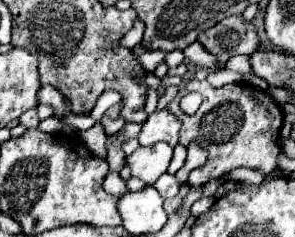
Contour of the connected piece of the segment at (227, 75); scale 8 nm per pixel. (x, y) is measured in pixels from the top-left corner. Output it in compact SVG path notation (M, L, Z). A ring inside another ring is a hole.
M223 68L216 72L211 71L207 76L207 81L215 87L221 87L229 83L241 82L242 76L237 72Z

